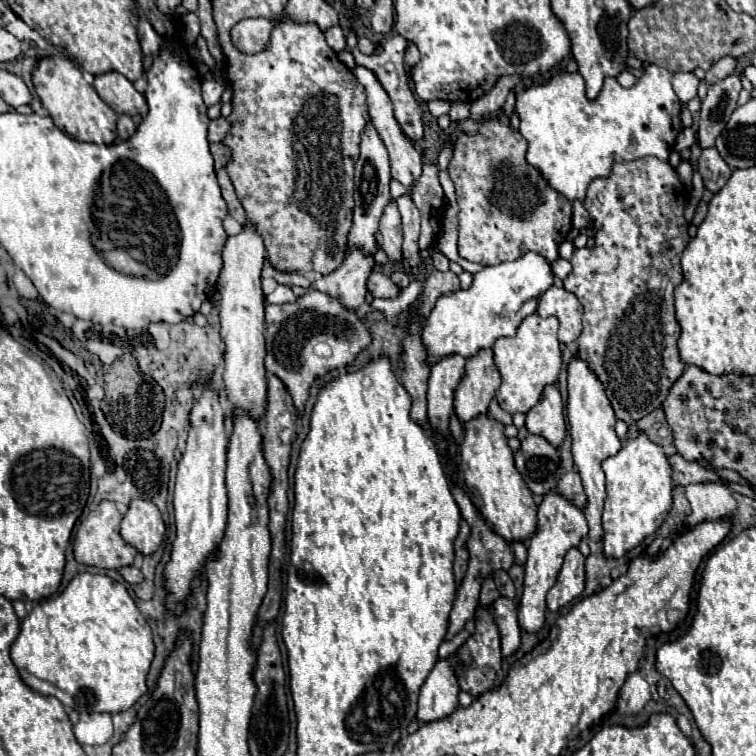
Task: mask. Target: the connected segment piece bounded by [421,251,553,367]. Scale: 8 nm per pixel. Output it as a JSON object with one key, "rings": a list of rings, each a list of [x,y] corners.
{"rings":[[[533,251],[525,253],[521,259],[485,267],[483,271],[475,273],[469,289],[457,289],[453,293],[441,295],[437,299],[435,307],[431,309],[431,313],[425,317],[421,337],[423,337],[423,345],[427,349],[427,365],[431,367],[431,361],[439,361],[439,357],[449,357],[451,353],[459,353],[467,359],[467,357],[473,357],[475,353],[479,353],[479,349],[491,349],[499,337],[513,337],[517,333],[519,323],[525,317],[529,317],[531,313],[535,313],[541,295],[551,285],[553,285],[553,273],[551,273],[549,261]]]}

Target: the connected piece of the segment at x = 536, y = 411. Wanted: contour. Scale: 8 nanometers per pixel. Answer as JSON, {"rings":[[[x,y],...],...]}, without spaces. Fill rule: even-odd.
{"rings":[[[555,385],[545,387],[539,403],[527,413],[525,427],[529,433],[547,439],[555,447],[561,447],[567,429],[563,417],[563,401]]]}

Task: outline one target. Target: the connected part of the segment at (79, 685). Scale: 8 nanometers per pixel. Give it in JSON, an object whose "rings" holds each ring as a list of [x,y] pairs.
{"rings":[[[79,573],[55,597],[41,601],[21,621],[21,633],[11,645],[11,659],[21,679],[41,695],[57,697],[77,713],[121,713],[145,691],[145,675],[153,661],[153,635],[147,619],[137,609],[125,585],[99,573]]]}

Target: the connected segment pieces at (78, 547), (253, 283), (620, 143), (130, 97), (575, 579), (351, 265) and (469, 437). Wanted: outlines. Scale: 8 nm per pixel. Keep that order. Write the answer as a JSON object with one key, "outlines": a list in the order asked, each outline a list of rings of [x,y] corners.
{"outlines":[[[[101,501],[97,505],[97,509],[93,509],[79,523],[79,527],[75,531],[75,537],[73,537],[75,559],[83,565],[93,565],[93,567],[101,567],[101,569],[121,569],[121,567],[131,565],[137,551],[121,539],[121,535],[119,535],[121,519],[123,519],[123,515],[117,511],[113,501]]],[[[247,221],[237,235],[231,235],[223,247],[223,269],[217,281],[221,293],[219,317],[221,337],[227,345],[225,351],[225,387],[233,407],[245,409],[251,417],[259,419],[265,411],[265,299],[261,291],[261,267],[265,263],[265,245],[253,221]]],[[[645,65],[641,79],[629,89],[621,87],[617,79],[607,77],[595,101],[585,97],[585,83],[579,73],[559,73],[543,87],[529,87],[519,91],[515,111],[521,119],[519,131],[529,143],[527,163],[539,169],[543,177],[547,177],[551,189],[563,193],[569,201],[583,201],[587,185],[597,177],[607,177],[611,173],[611,165],[617,161],[633,161],[647,155],[667,159],[675,145],[675,137],[683,129],[679,119],[681,101],[671,87],[671,73],[657,65]]],[[[117,71],[105,73],[105,75],[97,75],[93,81],[95,91],[99,93],[99,97],[117,113],[125,113],[125,115],[147,115],[147,101],[141,93],[135,91],[133,83],[123,77]]],[[[571,549],[565,555],[565,563],[561,567],[561,573],[557,577],[557,583],[547,593],[547,609],[559,611],[573,599],[577,599],[583,593],[585,587],[585,557],[579,553],[579,549]]],[[[355,249],[355,253],[349,253],[345,257],[343,265],[337,271],[317,279],[312,288],[329,293],[331,297],[339,299],[347,309],[357,309],[365,301],[367,279],[373,269],[375,255],[363,257],[363,253]]],[[[479,415],[473,421],[465,423],[465,437],[459,455],[459,469],[465,487],[469,489],[473,503],[477,505],[485,521],[493,527],[493,531],[507,543],[525,541],[527,537],[531,537],[531,533],[535,533],[537,505],[533,501],[533,493],[527,489],[519,471],[515,469],[513,453],[507,445],[507,437],[503,435],[503,425],[489,415]]]]}

